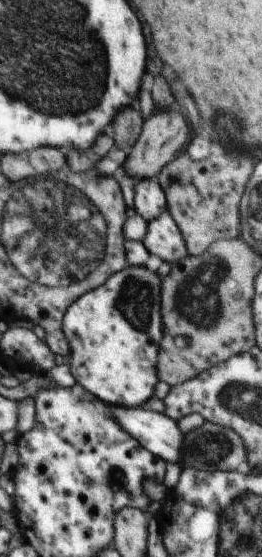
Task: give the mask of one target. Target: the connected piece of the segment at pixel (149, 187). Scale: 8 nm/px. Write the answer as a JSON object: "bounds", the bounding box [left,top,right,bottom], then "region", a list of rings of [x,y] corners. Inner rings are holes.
{"bounds":[132,178,167,222],"region":[[[152,178],[135,182],[135,205],[132,210],[135,210],[147,222],[152,221],[167,210],[166,194],[160,184],[154,182]]]}

